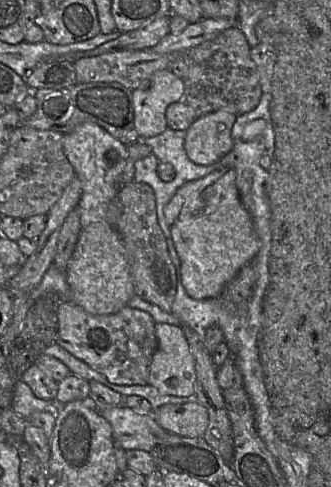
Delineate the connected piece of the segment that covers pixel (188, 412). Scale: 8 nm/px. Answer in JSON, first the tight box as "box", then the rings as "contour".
{"box":[154,402,209,438],"contour":[[[199,402],[163,405],[154,417],[168,433],[190,438],[202,438],[209,423],[207,409]]]}

